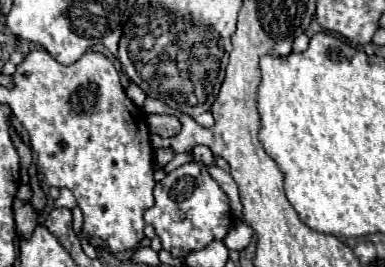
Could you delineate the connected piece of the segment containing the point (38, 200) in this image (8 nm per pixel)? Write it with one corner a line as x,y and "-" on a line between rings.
35,178
31,180
31,190
33,190
31,204
33,204
33,208
39,212
39,210
43,210
43,208
45,208
45,204
47,204
47,196
45,196
45,192
41,190
41,186
39,186
39,182
37,182

